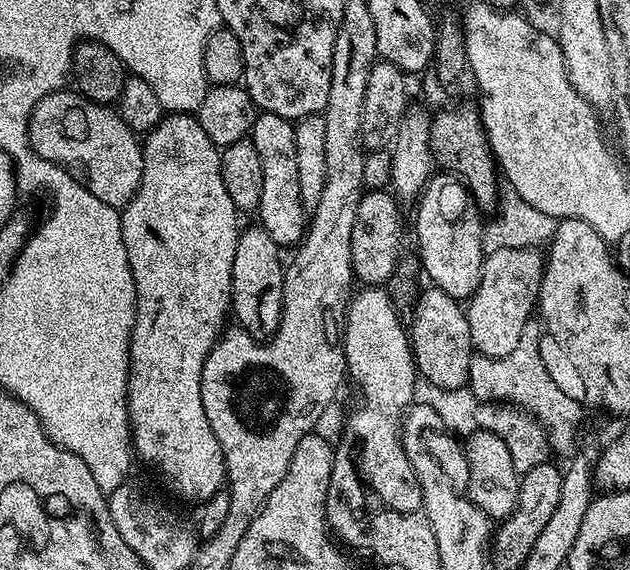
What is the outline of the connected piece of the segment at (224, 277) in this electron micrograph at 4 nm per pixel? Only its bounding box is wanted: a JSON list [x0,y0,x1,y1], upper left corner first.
[120,114,239,502]

